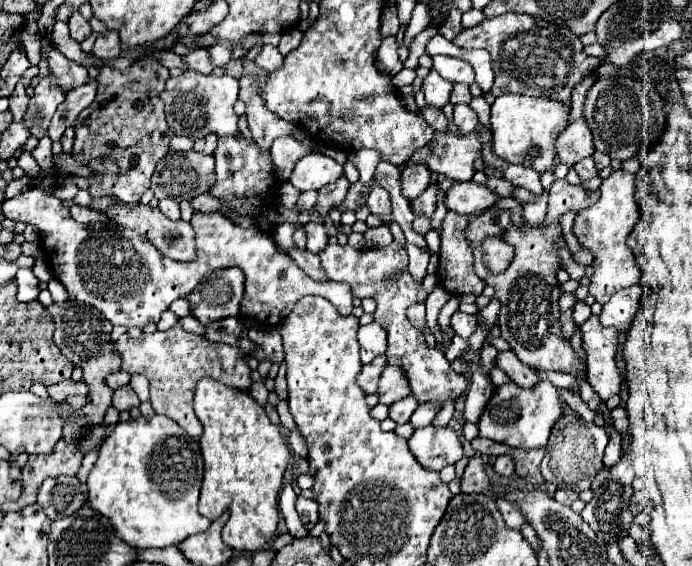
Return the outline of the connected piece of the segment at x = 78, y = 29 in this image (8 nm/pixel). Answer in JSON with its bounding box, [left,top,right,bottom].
[68,12,92,42]

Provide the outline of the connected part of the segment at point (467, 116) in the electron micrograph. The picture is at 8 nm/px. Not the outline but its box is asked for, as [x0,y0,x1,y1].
[454,104,478,134]

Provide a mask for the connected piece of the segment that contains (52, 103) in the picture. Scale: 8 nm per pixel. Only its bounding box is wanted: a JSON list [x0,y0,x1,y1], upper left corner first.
[24,74,66,138]

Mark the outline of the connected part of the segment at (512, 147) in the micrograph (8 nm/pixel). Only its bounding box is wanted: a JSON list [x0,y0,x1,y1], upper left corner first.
[492,94,570,172]

